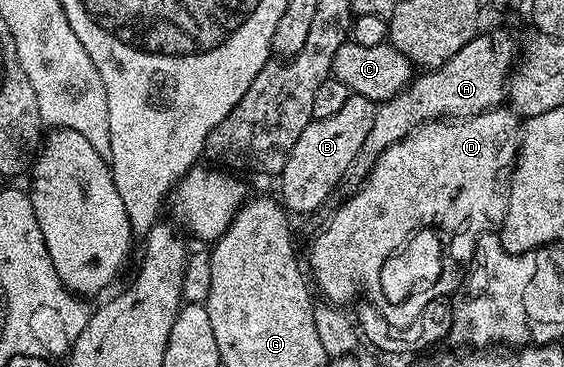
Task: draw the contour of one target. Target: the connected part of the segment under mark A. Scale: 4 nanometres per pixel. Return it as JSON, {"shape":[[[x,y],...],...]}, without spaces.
{"shape":[[[498,32],[494,40],[485,34],[479,34],[468,42],[444,66],[432,68],[415,75],[406,87],[399,90],[394,97],[379,103],[374,109],[374,121],[364,146],[354,160],[348,173],[349,183],[361,185],[370,168],[396,142],[400,142],[409,132],[417,130],[429,120],[443,118],[465,118],[499,107],[507,99],[508,81],[516,64],[514,40],[506,32]]]}

